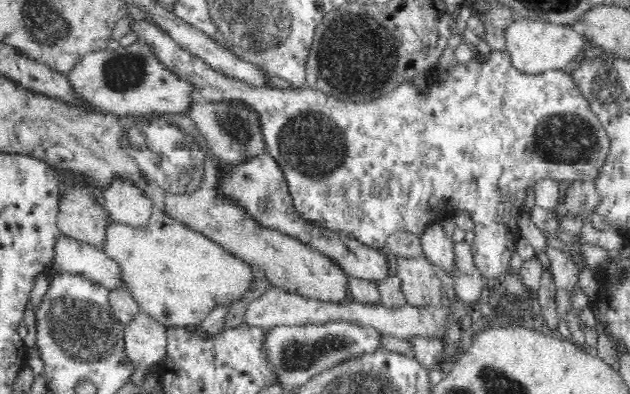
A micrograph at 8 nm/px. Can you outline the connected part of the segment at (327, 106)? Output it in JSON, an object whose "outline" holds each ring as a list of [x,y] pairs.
{"outline":[[[133,20],[130,24],[131,31],[135,32],[137,39],[146,40],[148,44],[154,46],[156,54],[160,56],[162,62],[166,62],[172,70],[176,70],[182,78],[188,78],[196,88],[198,93],[194,93],[197,99],[209,101],[210,103],[235,103],[250,109],[256,114],[257,124],[261,140],[265,145],[266,153],[275,158],[279,168],[282,170],[283,179],[286,180],[287,192],[291,197],[295,213],[308,225],[318,229],[326,229],[334,233],[343,233],[353,237],[358,243],[371,248],[382,248],[392,235],[401,232],[412,232],[423,236],[423,232],[432,224],[440,222],[442,217],[450,212],[450,209],[464,209],[472,213],[472,219],[476,223],[475,240],[471,245],[471,256],[479,273],[488,279],[498,279],[502,273],[509,270],[510,259],[514,255],[516,243],[520,239],[520,229],[518,229],[518,215],[527,207],[526,197],[532,195],[532,188],[538,181],[544,179],[554,179],[566,181],[566,183],[586,183],[586,181],[597,181],[601,177],[600,171],[606,165],[608,155],[610,155],[610,138],[594,110],[590,108],[588,100],[582,94],[578,84],[574,82],[572,74],[565,73],[561,69],[549,69],[537,74],[520,72],[514,68],[510,54],[506,50],[490,50],[486,57],[477,56],[476,59],[459,64],[456,68],[443,71],[443,81],[440,77],[429,77],[430,81],[426,89],[418,89],[412,81],[399,83],[386,95],[363,102],[352,100],[342,100],[334,97],[334,94],[324,93],[322,90],[314,89],[308,85],[300,88],[279,89],[270,85],[256,86],[239,80],[238,78],[218,72],[210,67],[205,61],[196,57],[193,53],[180,47],[168,34],[150,21]]]}

